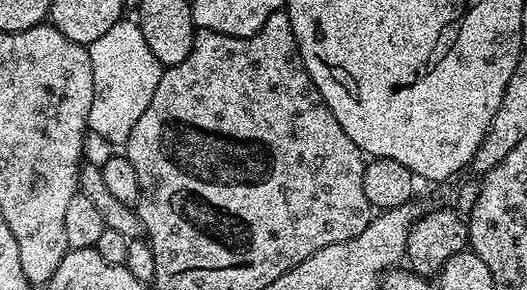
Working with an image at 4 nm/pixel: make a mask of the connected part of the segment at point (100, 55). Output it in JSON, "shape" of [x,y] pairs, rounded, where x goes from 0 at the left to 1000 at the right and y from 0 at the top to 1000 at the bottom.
{"shape":[[[224,69],[167,166],[180,276],[167,441],[192,472],[201,472],[216,500],[233,500],[294,328],[302,266],[309,252],[306,214],[281,166],[266,83],[254,69]]]}

